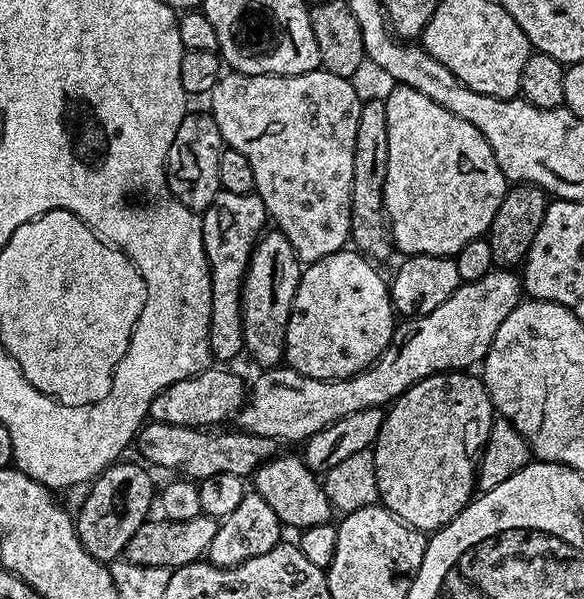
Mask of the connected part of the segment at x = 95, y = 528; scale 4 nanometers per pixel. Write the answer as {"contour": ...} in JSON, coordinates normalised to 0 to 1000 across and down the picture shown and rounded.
{"contour":[[[211,770],[193,771],[156,805],[149,818],[152,823],[127,863],[135,903],[158,932],[178,942],[200,935],[211,925],[216,907],[252,868],[267,830],[267,811],[253,790],[257,786],[238,771]]]}

